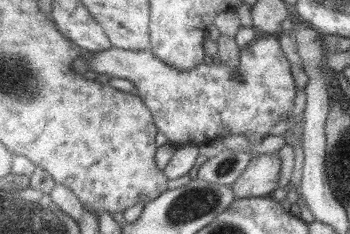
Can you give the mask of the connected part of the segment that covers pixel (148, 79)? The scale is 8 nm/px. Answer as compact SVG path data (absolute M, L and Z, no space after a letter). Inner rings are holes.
M257 33L253 41L240 50L239 64L236 69L228 67L225 63L209 64L201 63L191 70L179 70L160 58L149 49L125 50L111 47L102 52L82 52L82 56L88 60L89 76L109 74L115 78L125 78L136 86L135 93L150 108L159 132L167 137L167 140L176 146L205 145L209 141L216 140L221 134L236 134L247 138L251 133L261 134L263 138L269 136L269 131L280 123L283 117L290 115L295 104L295 80L291 75L291 63L281 50L278 37L269 33Z

